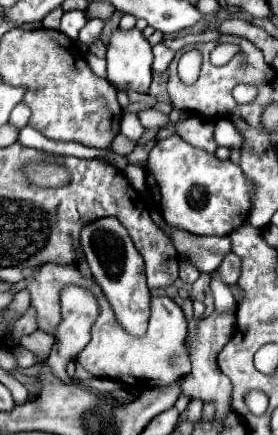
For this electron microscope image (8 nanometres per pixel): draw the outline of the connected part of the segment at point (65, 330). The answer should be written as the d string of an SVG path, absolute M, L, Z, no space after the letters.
M66 286L62 290L62 320L58 324L58 332L56 332L56 342L52 346L52 352L46 360L46 364L50 366L52 374L56 374L56 378L70 382L72 378L66 374L66 364L70 360L76 360L78 352L84 350L84 346L90 340L90 328L98 316L98 304L96 298L86 290L86 288L78 288L78 286Z

